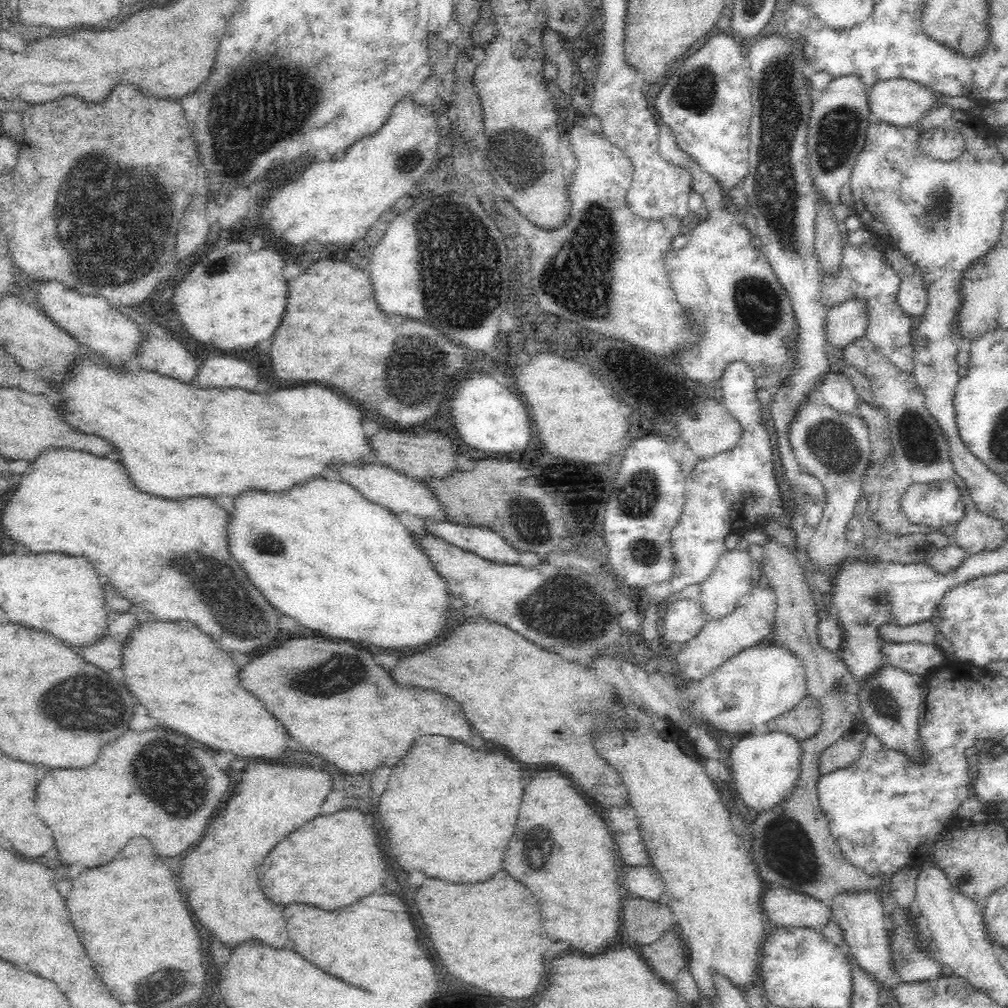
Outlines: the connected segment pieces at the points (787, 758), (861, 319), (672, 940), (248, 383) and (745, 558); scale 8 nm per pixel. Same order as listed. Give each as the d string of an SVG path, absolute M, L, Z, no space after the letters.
M755 729L746 733L730 748L727 769L729 786L740 794L749 808L763 810L785 800L798 779L801 741L786 730Z
M860 301L845 302L824 313L824 338L833 353L840 355L849 344L863 338L866 318Z
M677 927L666 930L658 940L638 948L652 970L660 978L668 980L670 986L672 986L676 974L688 967L686 948Z
M210 352L202 364L198 364L191 383L197 386L240 386L254 392L258 376L248 362Z
M727 550L720 556L710 576L700 583L700 600L704 612L714 620L734 610L741 596L747 595L750 589L760 581L758 569L755 567L748 550Z

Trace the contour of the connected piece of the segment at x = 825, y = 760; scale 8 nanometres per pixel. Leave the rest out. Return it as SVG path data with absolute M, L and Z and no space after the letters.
M864 722L855 723L847 735L822 752L820 772L828 773L853 764L864 751L865 740L870 735L871 732Z

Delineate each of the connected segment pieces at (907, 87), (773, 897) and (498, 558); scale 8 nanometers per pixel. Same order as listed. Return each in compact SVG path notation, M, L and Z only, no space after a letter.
M906 79L876 80L866 87L869 116L873 124L912 124L928 106L936 103L937 96L933 90Z
M776 885L760 894L762 912L773 926L805 926L820 930L832 917L830 907L811 894Z
M450 521L426 523L426 527L429 532L486 560L500 564L520 565L521 550L510 544L493 528L461 525Z

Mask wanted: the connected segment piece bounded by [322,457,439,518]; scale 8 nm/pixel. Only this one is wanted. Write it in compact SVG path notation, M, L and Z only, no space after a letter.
M361 457L360 460L346 460L346 462L336 462L334 460L328 466L324 466L322 474L324 476L339 474L342 480L346 480L360 489L360 492L366 498L388 507L392 512L396 512L396 514L398 512L408 512L412 516L428 518L428 516L432 516L436 512L436 508L439 509L436 497L428 491L428 487L417 477L406 476L392 467L384 466L382 463L374 464L372 462L365 462L363 459L364 457Z

